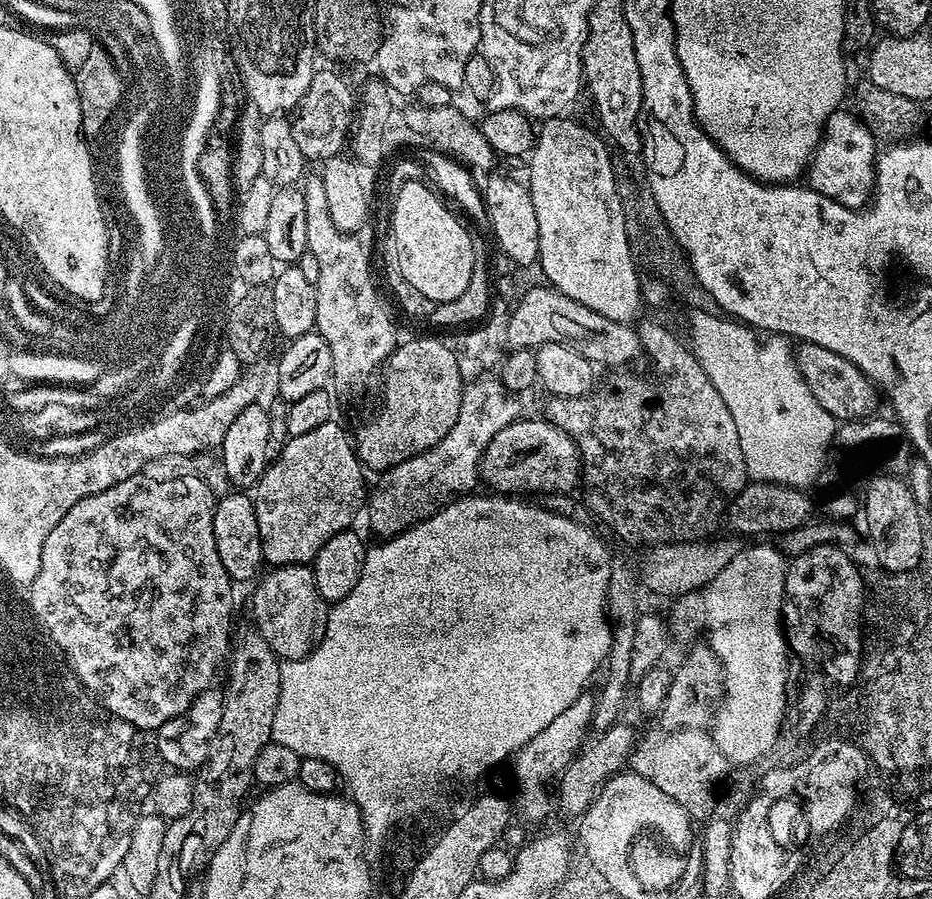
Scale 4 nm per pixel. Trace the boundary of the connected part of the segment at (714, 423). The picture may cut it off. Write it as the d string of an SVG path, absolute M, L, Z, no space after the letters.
M644 320L638 324L640 333L640 347L652 359L656 372L660 376L636 376L624 384L621 392L613 396L569 396L567 398L549 399L548 413L546 419L555 428L560 428L568 437L576 443L580 452L580 463L582 465L582 489L584 488L584 500L588 508L617 536L628 544L648 544L647 546L666 545L682 543L684 541L699 541L707 537L707 532L716 528L716 523L721 523L722 517L728 511L728 505L733 498L739 494L744 485L749 483L748 464L744 461L742 454L742 442L738 442L738 426L734 426L734 418L730 418L730 410L726 402L722 402L722 394L714 390L714 382L706 374L706 370L698 362L696 353L692 351L687 343L684 344L664 324L656 320Z

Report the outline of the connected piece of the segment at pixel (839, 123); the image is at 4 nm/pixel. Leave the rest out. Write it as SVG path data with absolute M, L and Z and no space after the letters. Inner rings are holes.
M837 110L824 123L824 135L806 169L807 187L847 208L863 208L876 186L877 137L851 111ZM865 196L865 200L864 200Z

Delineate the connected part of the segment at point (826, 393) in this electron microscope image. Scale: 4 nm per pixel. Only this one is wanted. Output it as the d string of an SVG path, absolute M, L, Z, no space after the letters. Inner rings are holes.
M801 343L796 352L796 363L804 380L810 386L814 398L827 410L837 422L847 422L870 417L882 404L882 396L875 384L858 368L854 362L842 358L842 354L834 354L834 350L826 350L817 344Z

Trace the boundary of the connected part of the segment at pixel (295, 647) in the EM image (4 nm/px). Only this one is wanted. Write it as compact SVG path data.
M277 565L268 571L252 598L253 623L281 661L300 660L308 656L324 636L329 603L318 592L309 565Z

